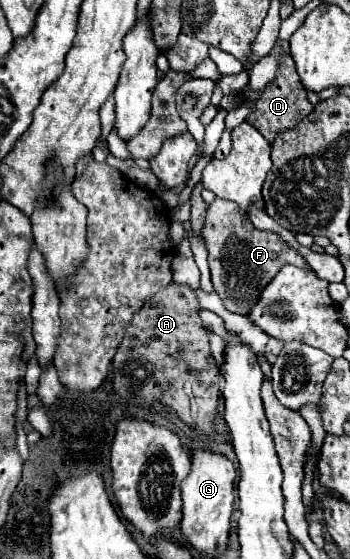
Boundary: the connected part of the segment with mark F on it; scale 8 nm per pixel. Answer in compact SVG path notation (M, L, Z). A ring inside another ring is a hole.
M216 197L214 203L210 203L202 237L208 249L214 291L224 301L224 307L236 315L250 315L254 303L258 303L262 287L266 287L266 283L270 283L270 279L274 279L274 275L284 265L310 269L310 265L302 261L302 255L298 255L298 251L292 251L278 233L256 229L248 221L248 217L238 211L238 205L234 201Z

